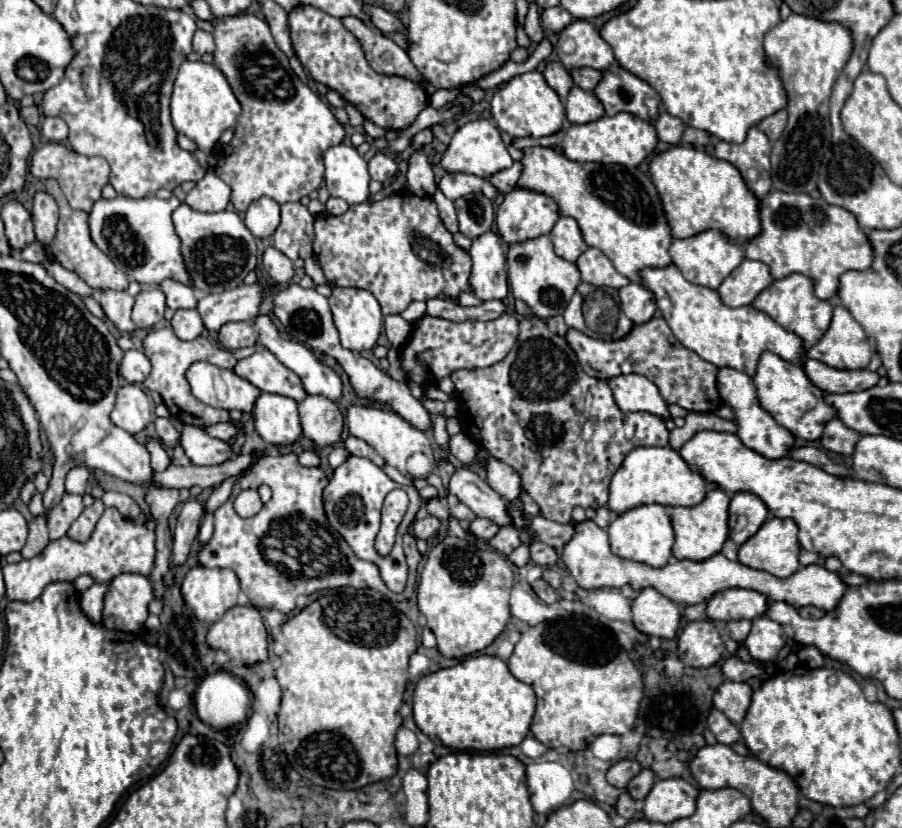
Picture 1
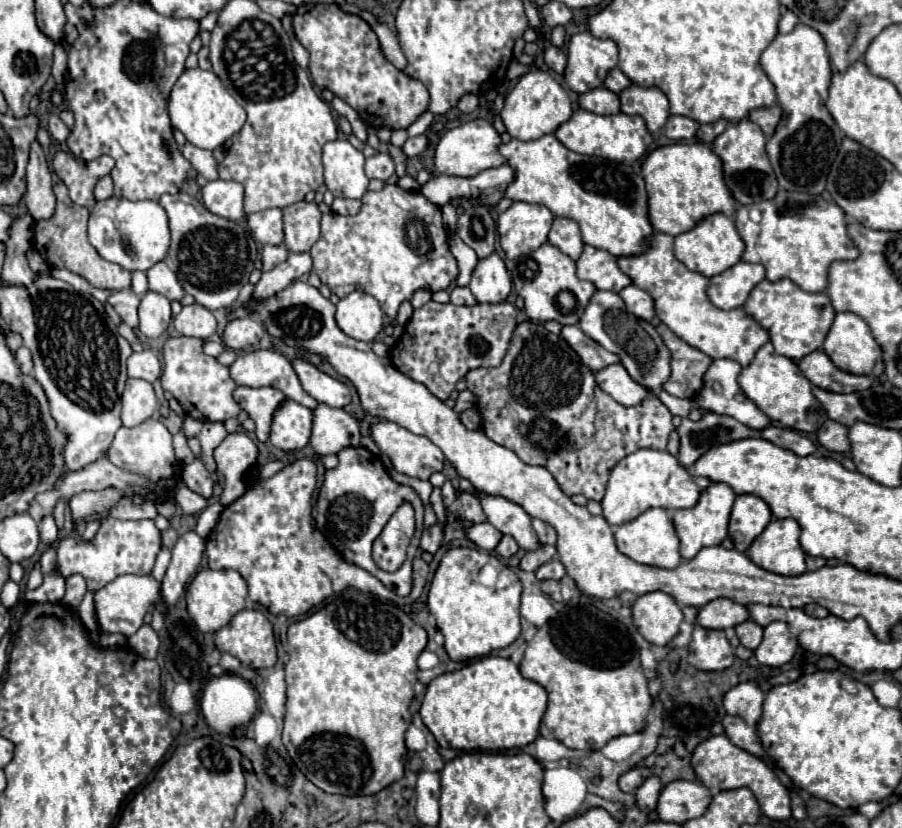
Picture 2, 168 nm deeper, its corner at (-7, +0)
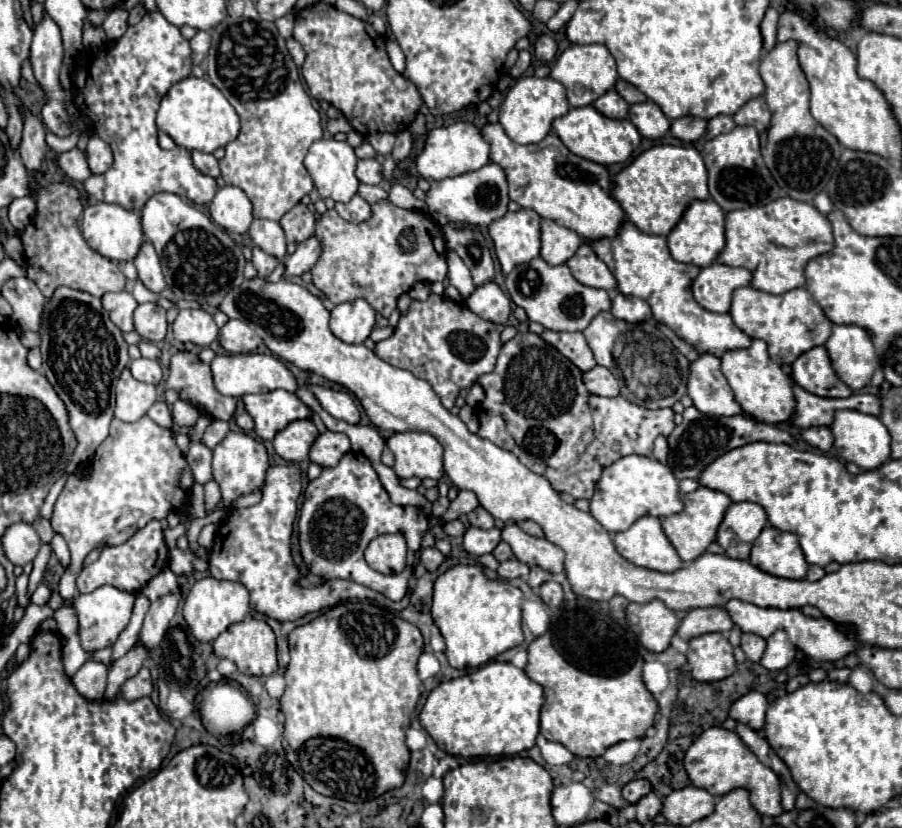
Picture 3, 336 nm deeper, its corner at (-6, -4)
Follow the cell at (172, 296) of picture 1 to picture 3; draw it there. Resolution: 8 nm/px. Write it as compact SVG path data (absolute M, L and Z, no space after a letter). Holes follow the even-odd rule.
M150 241L142 243L142 251L138 251L138 255L132 261L138 269L138 277L140 281L154 293L160 293L166 287L162 269L160 269L160 259L154 251L154 245Z

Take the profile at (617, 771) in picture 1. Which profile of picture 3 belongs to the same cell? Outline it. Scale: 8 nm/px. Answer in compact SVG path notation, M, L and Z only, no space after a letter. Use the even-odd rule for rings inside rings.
M634 779L628 785L624 785L622 795L628 803L638 803L638 799L642 799L644 795L648 795L652 791L652 785L648 779Z

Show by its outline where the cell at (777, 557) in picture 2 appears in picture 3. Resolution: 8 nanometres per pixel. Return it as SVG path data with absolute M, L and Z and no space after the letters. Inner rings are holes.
M770 525L764 527L754 541L750 563L770 575L786 579L804 579L808 571L798 537L788 531L778 531Z

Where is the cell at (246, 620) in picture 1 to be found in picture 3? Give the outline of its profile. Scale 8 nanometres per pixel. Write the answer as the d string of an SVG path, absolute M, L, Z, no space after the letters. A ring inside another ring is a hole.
M252 617L230 625L222 635L218 635L218 639L214 641L214 653L218 657L224 657L236 663L238 671L244 675L272 675L278 669L274 631L266 621L258 621Z

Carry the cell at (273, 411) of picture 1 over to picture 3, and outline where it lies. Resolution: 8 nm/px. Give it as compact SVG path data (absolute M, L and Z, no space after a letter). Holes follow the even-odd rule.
M300 419L300 421L292 421L286 429L282 429L272 443L274 443L274 451L284 461L300 463L308 457L308 451L316 437L318 437L316 425L308 419Z

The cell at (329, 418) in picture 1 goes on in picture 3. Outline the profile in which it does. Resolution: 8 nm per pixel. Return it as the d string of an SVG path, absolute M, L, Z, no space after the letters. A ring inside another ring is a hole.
M326 431L322 433L312 449L310 449L310 461L320 465L320 467L334 467L338 465L338 459L350 451L350 439L342 433L332 433Z

